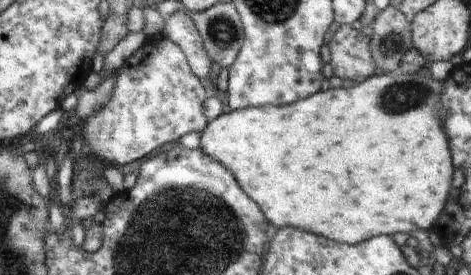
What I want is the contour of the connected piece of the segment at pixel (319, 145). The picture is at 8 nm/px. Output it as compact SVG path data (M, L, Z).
M428 67L420 72L406 74L401 71L391 73L375 73L369 79L354 85L349 89L333 89L327 87L318 91L310 98L289 105L243 108L231 113L222 113L216 119L207 123L207 127L201 132L200 148L216 159L223 167L229 169L237 183L246 187L246 195L259 207L266 207L266 215L270 215L270 224L274 229L292 227L312 231L316 235L324 235L328 239L334 239L339 243L360 243L374 235L396 235L396 233L413 234L418 231L430 230L434 221L442 217L442 211L450 201L450 189L452 189L452 173L454 173L452 148L450 139L441 123L443 106L441 95L445 91L445 80L435 79L429 73Z

